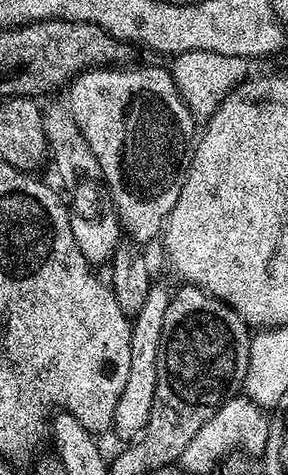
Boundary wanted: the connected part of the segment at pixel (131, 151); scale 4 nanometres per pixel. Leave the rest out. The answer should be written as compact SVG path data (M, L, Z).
M158 66L93 67L72 79L67 87L66 107L94 154L110 191L113 209L121 227L138 242L148 242L161 233L168 214L176 207L182 184L188 178L194 143L198 138L198 122L192 117L179 94L169 69Z

